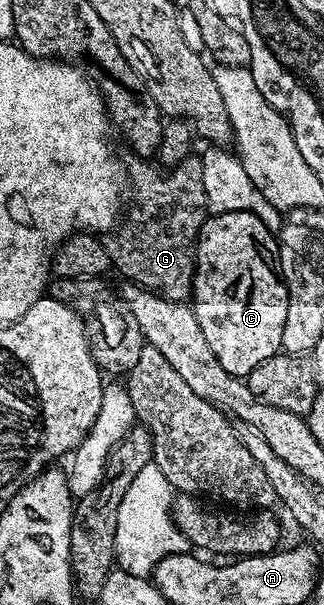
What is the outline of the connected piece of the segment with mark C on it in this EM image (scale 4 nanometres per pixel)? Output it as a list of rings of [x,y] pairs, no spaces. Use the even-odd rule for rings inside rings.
[[[228,211],[223,214],[210,214],[206,223],[202,225],[202,231],[198,233],[198,249],[194,263],[194,289],[192,291],[194,314],[198,318],[204,337],[208,339],[208,344],[212,344],[212,352],[216,352],[216,360],[222,365],[224,372],[232,372],[240,379],[245,379],[252,372],[252,368],[264,364],[264,360],[268,360],[272,355],[282,350],[284,320],[288,320],[288,288],[285,278],[276,269],[277,256],[278,240],[275,231],[270,230],[264,224],[264,220],[252,211]]]

